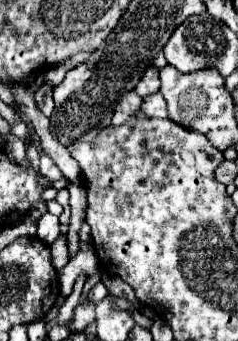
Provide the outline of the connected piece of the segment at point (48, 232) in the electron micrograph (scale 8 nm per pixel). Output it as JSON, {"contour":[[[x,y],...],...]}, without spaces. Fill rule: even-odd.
{"contour":[[[44,213],[38,221],[38,237],[44,241],[44,243],[54,243],[60,235],[60,221],[56,215],[52,213]]]}

